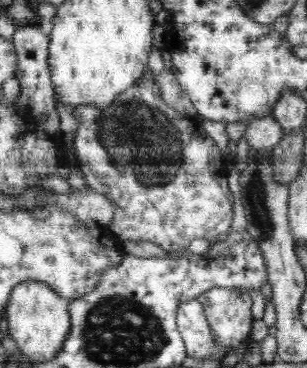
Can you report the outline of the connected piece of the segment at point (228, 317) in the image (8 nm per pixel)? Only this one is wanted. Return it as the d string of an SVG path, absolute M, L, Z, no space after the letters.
M212 288L197 298L204 307L211 339L224 345L226 351L236 349L250 339L252 299L247 293L228 288Z

